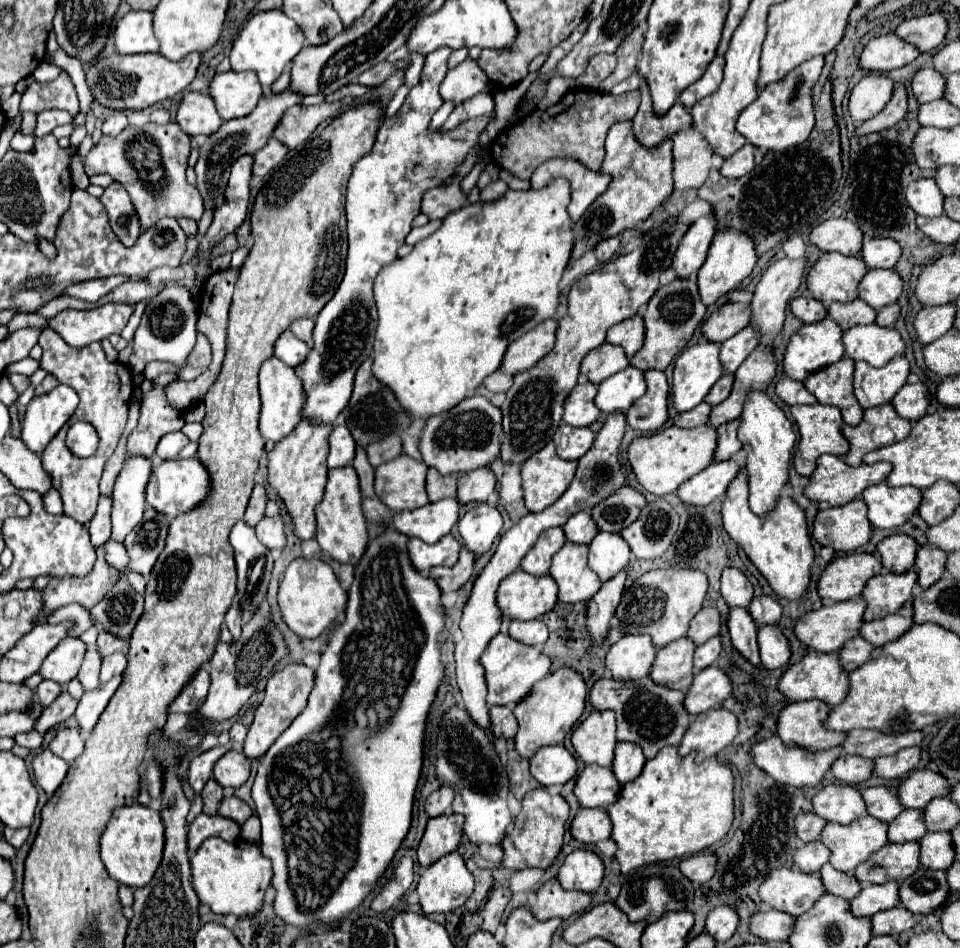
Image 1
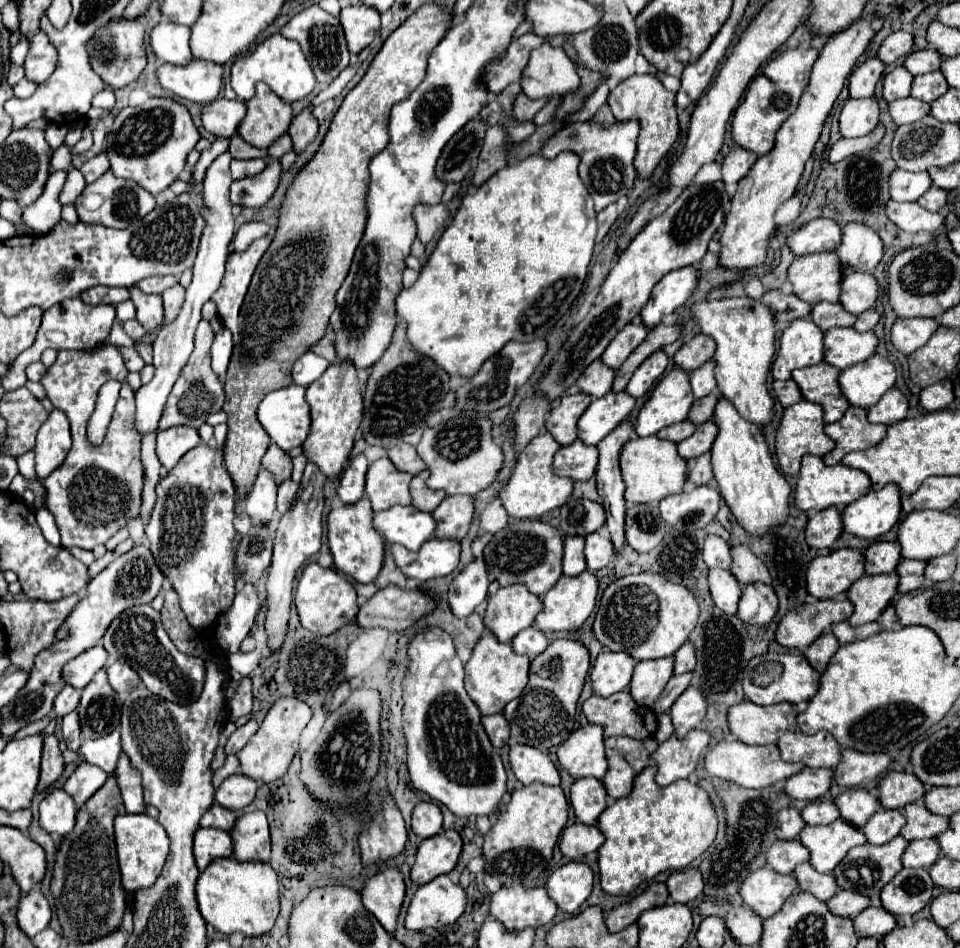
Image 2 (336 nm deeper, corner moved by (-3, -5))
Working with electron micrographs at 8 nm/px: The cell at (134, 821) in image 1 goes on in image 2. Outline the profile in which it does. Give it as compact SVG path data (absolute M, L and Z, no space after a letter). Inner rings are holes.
M146 813L118 815L114 821L114 831L116 831L116 851L118 851L118 865L124 889L138 891L142 887L154 885L158 873L162 873L162 865L168 857L168 843L170 843L162 825L154 817L148 817Z

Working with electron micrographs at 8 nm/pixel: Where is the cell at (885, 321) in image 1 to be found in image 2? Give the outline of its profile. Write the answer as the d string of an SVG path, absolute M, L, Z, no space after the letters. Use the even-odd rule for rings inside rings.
M868 309L866 313L858 315L858 321L856 321L854 329L856 331L874 331L878 321L880 321L880 313L876 309Z

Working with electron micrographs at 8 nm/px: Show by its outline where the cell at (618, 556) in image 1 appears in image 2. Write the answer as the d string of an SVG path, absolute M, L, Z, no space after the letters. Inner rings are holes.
M590 533L586 535L586 565L590 571L598 571L602 567L606 567L614 555L614 547L610 537L602 535L602 533Z

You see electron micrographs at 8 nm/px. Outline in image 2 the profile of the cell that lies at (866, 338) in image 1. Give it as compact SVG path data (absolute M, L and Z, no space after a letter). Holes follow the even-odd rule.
M834 327L824 333L824 361L838 369L866 361L876 353L876 347L874 333L858 333L852 327Z

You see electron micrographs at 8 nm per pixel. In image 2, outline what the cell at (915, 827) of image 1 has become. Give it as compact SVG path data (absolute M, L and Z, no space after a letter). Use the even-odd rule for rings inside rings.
M894 809L894 811L878 811L870 817L870 821L862 827L868 843L872 845L884 845L886 841L894 839L900 835L900 829L906 825L904 811Z

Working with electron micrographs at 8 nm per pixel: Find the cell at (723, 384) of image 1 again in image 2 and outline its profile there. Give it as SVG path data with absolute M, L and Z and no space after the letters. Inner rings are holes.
M710 393L710 395L706 395L706 397L698 399L698 401L694 401L688 419L690 419L692 423L696 423L696 425L710 421L710 419L714 417L714 407L716 407L718 399L720 399L718 393Z

